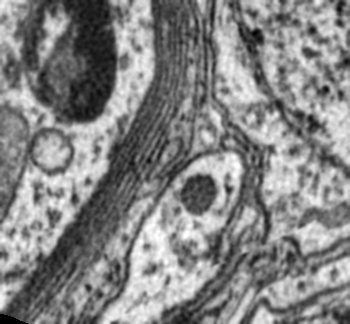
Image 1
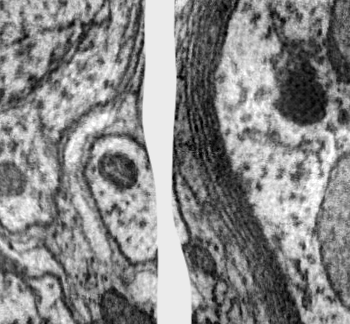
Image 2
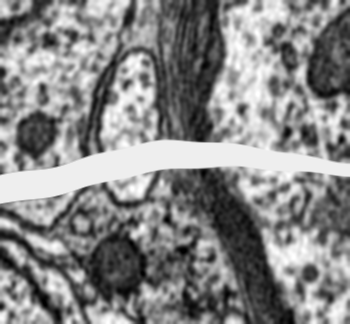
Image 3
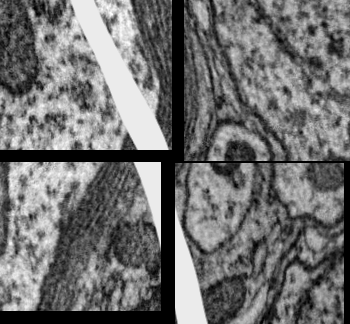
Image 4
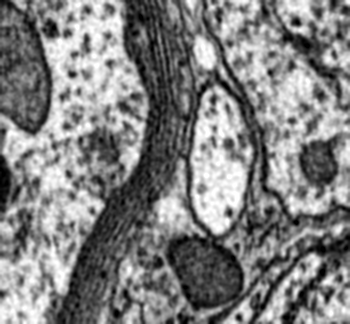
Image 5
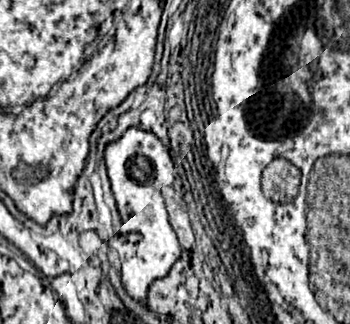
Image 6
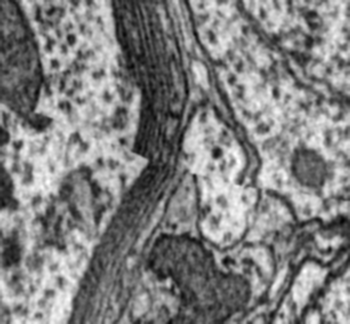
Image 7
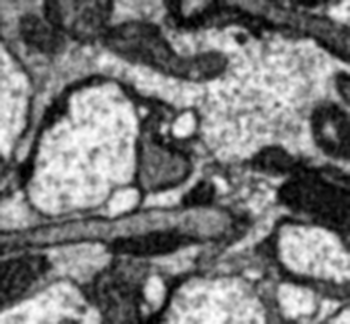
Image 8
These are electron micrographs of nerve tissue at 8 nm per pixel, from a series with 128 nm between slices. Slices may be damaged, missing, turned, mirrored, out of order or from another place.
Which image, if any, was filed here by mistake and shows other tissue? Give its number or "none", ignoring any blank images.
8

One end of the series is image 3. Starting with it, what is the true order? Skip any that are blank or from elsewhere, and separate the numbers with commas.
3, 5, 7, 4, 2, 6, 1

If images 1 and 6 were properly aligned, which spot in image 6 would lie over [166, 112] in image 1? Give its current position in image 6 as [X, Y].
[194, 101]

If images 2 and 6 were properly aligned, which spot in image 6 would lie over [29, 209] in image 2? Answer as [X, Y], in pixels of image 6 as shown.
[54, 201]

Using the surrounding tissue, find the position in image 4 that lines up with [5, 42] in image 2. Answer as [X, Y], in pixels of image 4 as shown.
[349, 39]

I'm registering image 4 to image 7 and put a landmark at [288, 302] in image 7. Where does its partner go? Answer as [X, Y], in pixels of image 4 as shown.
[281, 296]

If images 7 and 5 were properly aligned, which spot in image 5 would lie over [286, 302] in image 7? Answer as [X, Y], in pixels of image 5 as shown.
[276, 299]

